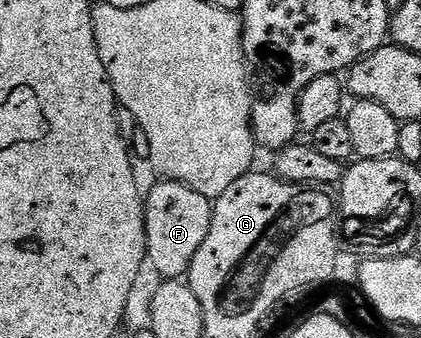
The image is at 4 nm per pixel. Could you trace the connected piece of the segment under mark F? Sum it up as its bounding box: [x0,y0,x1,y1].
[144,180,213,280]

